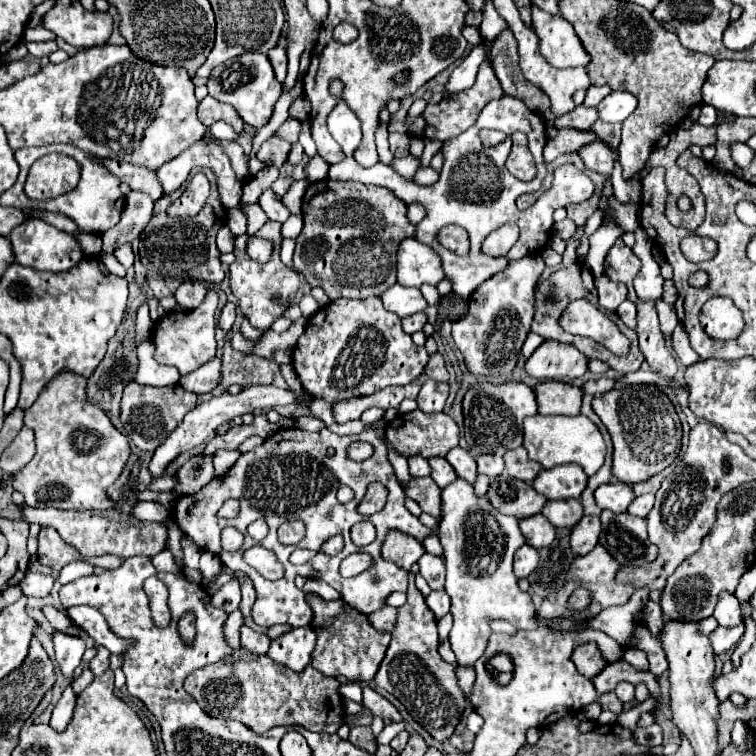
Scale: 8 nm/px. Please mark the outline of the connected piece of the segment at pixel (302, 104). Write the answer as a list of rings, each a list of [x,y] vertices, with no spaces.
[[[300,96],[298,100],[294,100],[294,106],[290,108],[290,116],[296,120],[306,120],[310,116],[310,102],[308,98]]]

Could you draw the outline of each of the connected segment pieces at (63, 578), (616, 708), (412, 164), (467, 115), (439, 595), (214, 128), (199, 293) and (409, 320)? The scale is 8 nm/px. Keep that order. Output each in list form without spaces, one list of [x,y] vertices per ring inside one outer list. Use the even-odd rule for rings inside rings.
[[[78,560],[78,562],[66,564],[60,570],[58,580],[60,580],[60,584],[68,584],[68,582],[72,582],[72,580],[76,580],[80,576],[88,576],[88,574],[92,574],[92,566],[88,562],[84,562],[84,560]]]
[[[614,692],[602,694],[602,696],[598,698],[598,702],[600,702],[602,710],[612,710],[612,712],[616,712],[616,714],[620,714],[620,712],[622,712],[622,702],[616,698],[616,694],[614,694]]]
[[[408,154],[408,156],[404,156],[404,158],[394,158],[394,162],[392,162],[390,166],[392,166],[398,174],[402,174],[404,178],[412,180],[414,172],[416,172],[416,170],[418,170],[418,166],[420,166],[420,158],[416,158],[416,156]]]
[[[486,60],[482,66],[480,66],[480,72],[478,72],[478,78],[476,78],[476,84],[468,90],[462,90],[454,96],[446,94],[446,92],[438,92],[432,96],[432,100],[428,102],[424,114],[418,118],[418,122],[414,124],[414,132],[416,136],[422,136],[422,138],[438,138],[442,142],[446,140],[452,140],[456,138],[458,134],[462,134],[466,128],[470,128],[474,122],[476,122],[476,116],[478,112],[486,106],[486,102],[490,102],[492,98],[498,98],[498,96],[504,96],[504,90],[500,88],[500,82],[490,66],[490,62]]]
[[[444,590],[430,592],[430,596],[426,598],[426,604],[430,606],[430,610],[434,612],[434,616],[436,616],[438,620],[450,612],[450,596],[448,596]]]
[[[214,122],[214,124],[210,126],[210,134],[212,134],[214,138],[228,138],[228,140],[236,140],[234,130],[232,130],[226,122]]]
[[[184,282],[178,290],[176,290],[176,300],[180,304],[182,310],[194,310],[196,306],[200,306],[200,302],[206,296],[206,286],[200,282]]]
[[[418,312],[418,314],[402,318],[402,328],[404,328],[406,334],[414,334],[414,332],[422,330],[424,324],[426,324],[426,314],[424,312]]]

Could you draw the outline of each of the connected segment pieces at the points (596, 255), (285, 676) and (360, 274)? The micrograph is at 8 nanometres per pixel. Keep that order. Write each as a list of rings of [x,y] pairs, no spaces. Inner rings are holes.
[[[606,220],[597,232],[590,237],[590,250],[584,262],[595,278],[604,273],[603,263],[608,250],[622,234],[622,229],[614,220]]]
[[[242,650],[232,658],[196,670],[186,678],[184,688],[208,716],[238,720],[256,734],[288,724],[300,724],[310,732],[336,734],[340,726],[348,724],[340,682],[336,678],[324,676],[312,666],[306,666],[302,672],[294,672],[272,662],[268,656]]]
[[[312,182],[302,200],[302,214],[304,228],[296,240],[294,268],[304,274],[310,286],[320,286],[330,300],[336,300],[382,296],[396,282],[396,250],[404,238],[414,236],[414,226],[406,218],[406,204],[390,190],[358,182]]]

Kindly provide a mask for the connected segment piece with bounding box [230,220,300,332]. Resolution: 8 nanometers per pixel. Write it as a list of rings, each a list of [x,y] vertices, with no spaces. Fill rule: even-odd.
[[[268,220],[254,236],[258,238],[264,238],[264,240],[270,240],[274,244],[274,252],[272,252],[272,258],[268,262],[256,262],[252,260],[248,254],[246,254],[246,244],[248,244],[248,234],[244,236],[238,236],[236,238],[236,246],[234,246],[234,256],[236,256],[236,262],[230,266],[230,290],[232,290],[232,296],[236,298],[242,314],[250,320],[250,324],[254,328],[258,328],[260,332],[266,332],[272,322],[280,316],[284,316],[284,312],[288,310],[292,298],[296,296],[298,288],[300,288],[300,274],[292,268],[288,268],[286,264],[282,264],[280,260],[280,242],[282,242],[282,224],[280,222],[272,222]],[[272,294],[280,294],[282,302],[280,304],[272,304]]]

